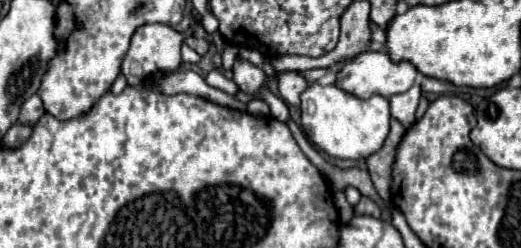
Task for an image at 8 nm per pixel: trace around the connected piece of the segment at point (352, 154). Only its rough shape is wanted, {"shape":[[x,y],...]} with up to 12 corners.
{"shape":[[308,85],[300,127],[322,153],[364,159],[390,131],[388,99]]}

